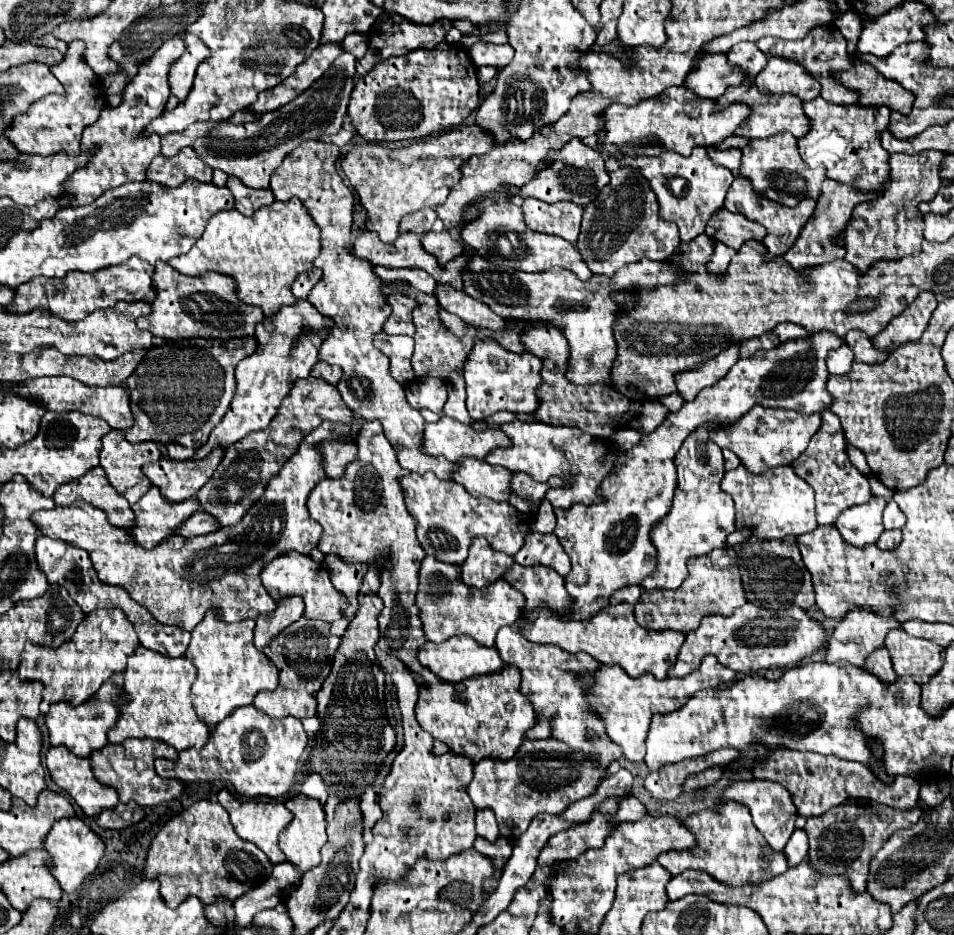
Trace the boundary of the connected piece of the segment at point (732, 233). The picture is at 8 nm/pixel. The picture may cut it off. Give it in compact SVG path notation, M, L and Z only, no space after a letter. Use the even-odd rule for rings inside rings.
M719 209L711 215L711 219L707 223L707 235L737 251L749 239L761 241L765 237L765 229L759 223L755 223L743 215L731 213L727 209Z

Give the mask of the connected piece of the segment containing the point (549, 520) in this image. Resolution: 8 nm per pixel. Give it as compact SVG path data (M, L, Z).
M543 499L543 501L539 503L537 516L535 516L531 528L535 531L539 531L539 533L547 534L553 533L555 526L556 516L555 513L553 513L553 507L551 507L551 503L549 503L547 499Z

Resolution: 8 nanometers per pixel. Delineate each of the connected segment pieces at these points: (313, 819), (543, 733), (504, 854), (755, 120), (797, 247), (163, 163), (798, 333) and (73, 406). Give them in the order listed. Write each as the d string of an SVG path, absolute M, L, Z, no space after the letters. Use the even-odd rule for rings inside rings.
M297 795L285 801L295 815L291 825L281 833L279 847L287 853L287 861L297 865L303 873L321 863L319 849L327 841L327 817L323 805L307 795Z
M537 721L533 729L527 731L527 739L549 739L551 737L551 727L547 725L547 721Z
M477 837L475 839L475 845L473 845L479 853L487 855L487 857L499 857L499 861L507 861L511 857L511 843L505 839L505 837L497 837L495 843L493 841L487 841L483 837Z
M747 81L739 87L731 87L727 89L727 93L723 93L723 97L717 99L719 109L723 105L729 105L731 101L739 101L739 103L747 103L751 105L751 115L747 117L747 121L743 121L743 125L735 131L735 135L743 135L749 139L763 139L763 137L771 137L775 133L783 133L789 131L793 137L801 139L807 131L809 131L809 121L807 115L803 111L803 101L795 95L771 95L771 93L761 93L755 85L755 81Z
M825 179L823 185L821 185L821 197L817 199L815 213L805 223L805 227L799 233L797 241L793 243L793 247L787 249L787 253L783 255L783 259L789 261L789 265L793 265L797 271L805 269L809 265L823 265L823 263L829 263L829 261L835 261L835 259L843 259L845 257L845 249L843 249L843 245L833 243L833 239L839 237L845 231L845 227L847 227L847 223L851 219L853 207L859 201L863 201L867 197L877 197L877 195L879 193L863 193L863 191L851 189L849 185L837 183L833 179Z
M191 147L181 149L175 157L165 157L165 155L155 157L155 161L151 161L147 169L149 181L159 181L161 185L167 187L179 187L189 178L210 182L212 175L213 170L203 163L203 159Z
M795 323L777 325L771 333L777 335L779 341L789 341L789 339L795 339L795 337L807 337L807 329L803 329L801 325L795 325Z
M39 377L23 381L23 393L31 393L33 397L43 397L49 411L81 411L83 415L105 419L111 425L111 429L121 429L121 431L133 427L131 399L125 385L89 387L71 377Z

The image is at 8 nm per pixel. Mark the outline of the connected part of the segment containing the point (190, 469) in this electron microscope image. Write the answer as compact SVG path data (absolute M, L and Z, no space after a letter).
M213 451L203 459L175 461L161 457L151 465L143 465L143 473L157 485L169 501L183 501L193 497L213 475L217 465L223 461L223 451Z

